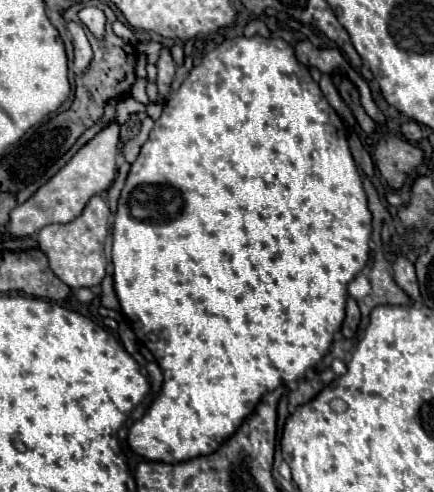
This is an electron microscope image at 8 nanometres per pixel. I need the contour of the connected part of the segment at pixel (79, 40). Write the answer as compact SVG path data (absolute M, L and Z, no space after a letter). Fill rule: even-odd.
M69 22L67 24L67 30L71 32L71 36L73 36L73 46L75 46L75 60L73 60L73 64L75 64L75 68L77 70L87 70L89 68L89 62L91 62L91 58L93 58L93 52L91 52L91 48L89 48L89 40L87 40L87 34L85 34L85 30L79 26L79 24L75 24L75 22Z

